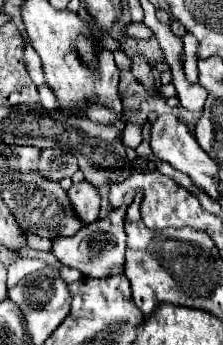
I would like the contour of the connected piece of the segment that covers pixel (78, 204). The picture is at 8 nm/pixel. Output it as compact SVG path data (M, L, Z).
M73 184L67 192L69 202L75 210L75 216L79 216L79 220L83 220L83 224L91 224L99 218L99 194L97 190L87 184Z

